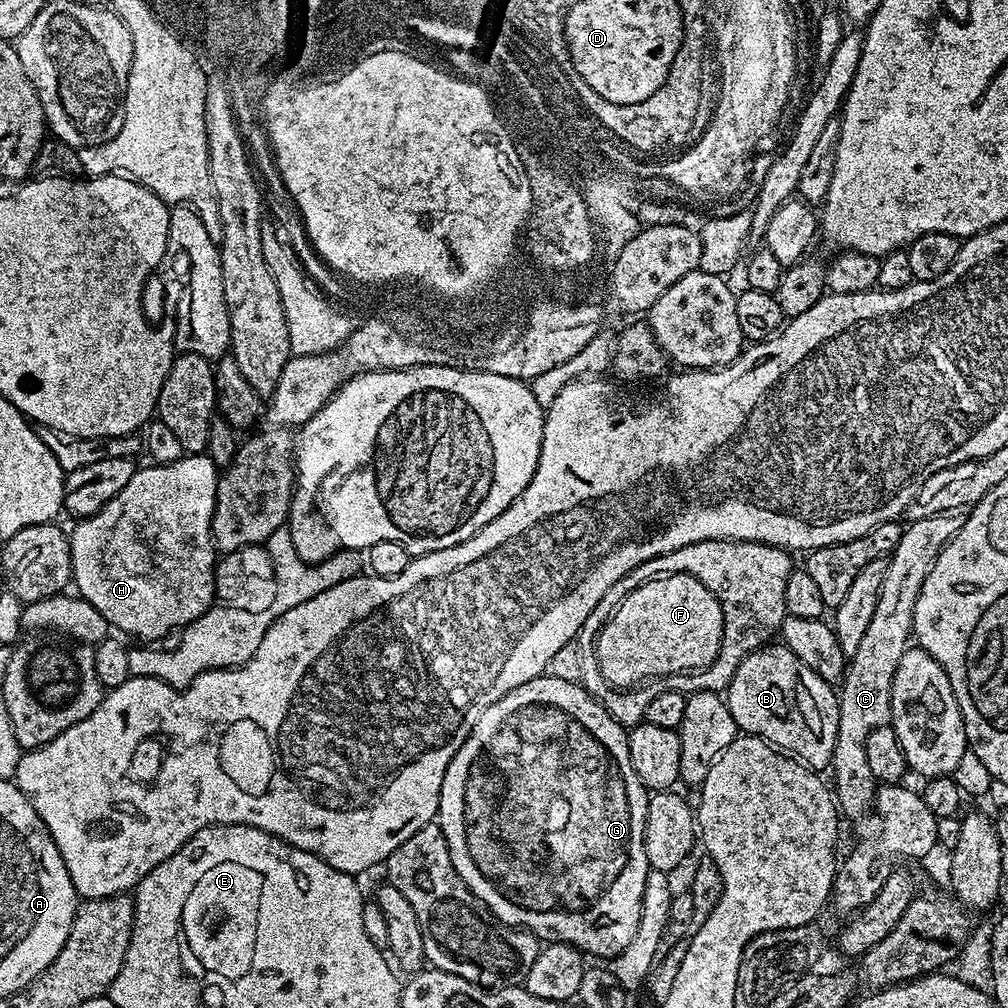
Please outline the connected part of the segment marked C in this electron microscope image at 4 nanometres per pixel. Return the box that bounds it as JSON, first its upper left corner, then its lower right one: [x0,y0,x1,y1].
[830,512,965,820]

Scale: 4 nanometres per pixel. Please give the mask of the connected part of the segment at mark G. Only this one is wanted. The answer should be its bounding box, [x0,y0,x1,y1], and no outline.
[438,674,650,958]

